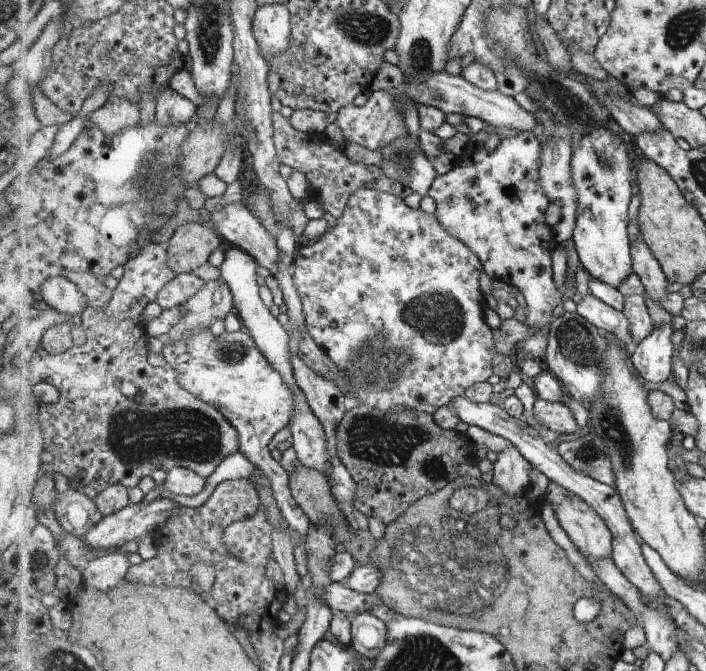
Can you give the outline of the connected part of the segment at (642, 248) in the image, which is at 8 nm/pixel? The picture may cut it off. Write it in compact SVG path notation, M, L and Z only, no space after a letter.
M642 234L631 243L631 260L634 272L642 281L646 294L657 303L667 298L674 285L667 278L661 263L647 246Z

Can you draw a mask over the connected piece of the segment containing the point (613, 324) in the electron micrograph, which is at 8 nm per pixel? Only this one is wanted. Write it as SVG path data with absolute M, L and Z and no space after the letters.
M589 291L577 301L577 311L601 330L612 333L624 342L630 355L636 351L638 342L633 338L630 320L623 311L605 305L600 298Z

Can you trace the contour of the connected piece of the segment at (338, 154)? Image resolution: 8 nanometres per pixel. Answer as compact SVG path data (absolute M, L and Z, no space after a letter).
M274 112L274 144L281 162L292 170L302 172L309 185L311 197L321 200L323 210L339 220L346 210L350 198L363 189L373 189L401 197L408 192L402 182L387 176L381 166L351 162L343 150L331 146L329 142L315 142L315 138L305 138L305 132L295 128L292 117L285 117L281 112Z

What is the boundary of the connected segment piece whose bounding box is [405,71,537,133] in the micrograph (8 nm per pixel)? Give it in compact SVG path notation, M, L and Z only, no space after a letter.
M435 71L429 79L413 79L405 92L418 103L440 108L447 114L455 113L462 114L464 117L475 117L497 128L513 128L519 133L524 133L531 132L537 126L535 115L521 108L513 97L508 97L499 90L487 92L471 84L471 81L462 74L453 76L445 71Z

